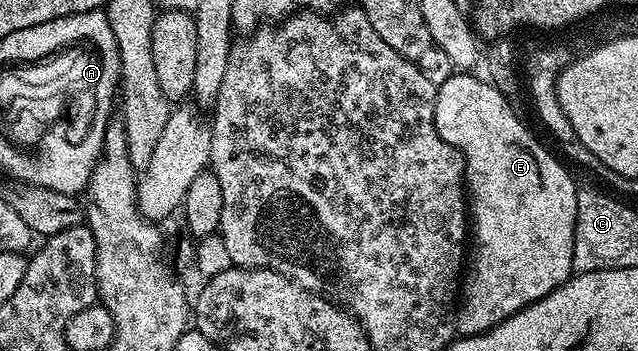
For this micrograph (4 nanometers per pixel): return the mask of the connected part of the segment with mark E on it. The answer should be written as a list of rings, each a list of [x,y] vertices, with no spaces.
[[[454,73],[443,81],[437,88],[437,100],[435,101],[435,127],[439,137],[447,141],[452,147],[461,150],[461,156],[465,158],[465,181],[467,188],[467,211],[471,216],[471,262],[467,267],[467,274],[463,279],[463,290],[459,295],[459,306],[457,308],[457,335],[482,335],[490,331],[495,325],[507,321],[515,313],[519,313],[527,305],[547,297],[559,285],[563,285],[574,274],[573,269],[573,245],[571,240],[575,237],[575,217],[577,216],[577,193],[578,184],[573,184],[569,171],[521,124],[519,116],[513,112],[510,100],[492,86],[484,78],[476,79],[473,73]]]

